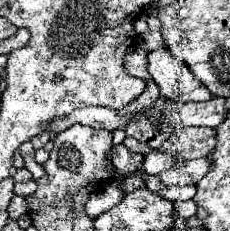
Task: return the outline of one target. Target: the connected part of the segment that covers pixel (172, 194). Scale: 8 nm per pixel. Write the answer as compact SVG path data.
M163 187L159 191L159 195L173 201L173 203L181 203L181 201L195 197L195 187Z

